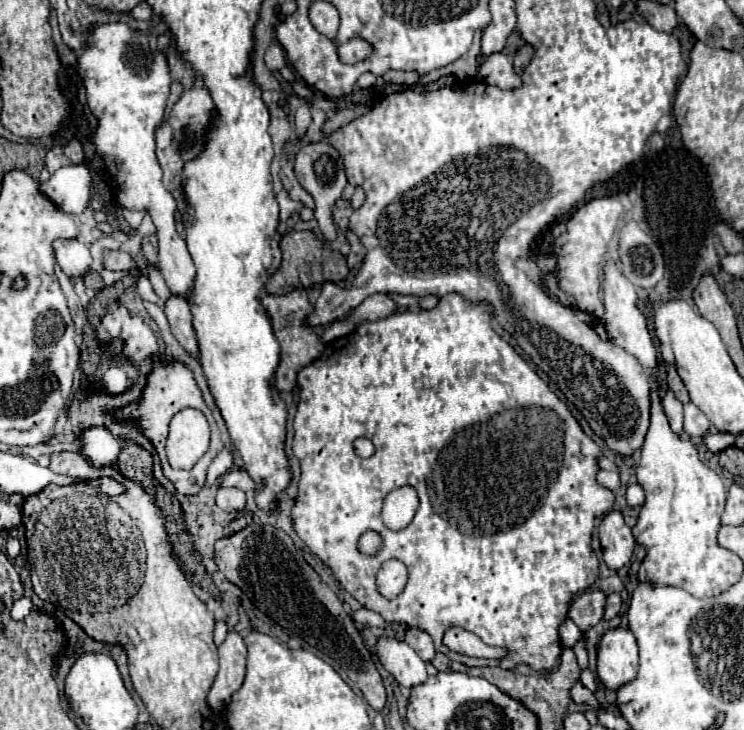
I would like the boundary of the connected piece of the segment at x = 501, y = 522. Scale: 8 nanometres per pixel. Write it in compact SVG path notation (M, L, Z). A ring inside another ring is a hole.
M456 293L444 295L438 303L438 307L430 311L420 313L396 313L388 315L378 321L366 321L358 325L350 337L344 335L332 343L326 345L324 353L304 367L298 373L298 411L294 415L294 441L292 441L292 453L300 461L300 481L298 481L298 497L290 511L292 527L298 533L298 537L308 545L308 549L320 557L320 561L332 569L334 577L340 581L340 585L356 597L366 609L376 611L384 617L386 623L402 623L402 625L414 625L430 633L434 639L436 651L448 655L452 661L460 661L468 667L502 667L502 669L514 669L516 665L524 663L530 665L534 671L550 671L558 665L562 645L558 627L566 619L572 597L580 595L588 587L594 585L598 579L598 557L590 547L592 541L592 529L594 519L598 511L610 511L614 507L614 493L610 489L604 489L596 481L598 473L598 457L602 455L602 449L580 429L574 415L568 411L568 407L550 391L550 387L530 369L530 365L504 341L500 339L490 323L488 317L492 315L492 309L486 303L468 303ZM368 437L374 443L374 455L368 459L362 459L354 453L354 439ZM410 485L416 489L420 507L416 509L416 515L412 523L402 531L390 531L382 519L382 503L386 495L398 487ZM366 529L374 529L382 533L384 547L378 551L378 555L368 557L362 555L356 547L360 535ZM388 559L400 559L408 567L408 583L406 589L396 599L384 599L376 591L376 571L380 565ZM450 627L462 627L474 635L478 635L486 645L490 647L506 647L510 653L506 659L480 659L480 657L466 657L456 651L448 651L448 647L442 643L442 637L446 629Z

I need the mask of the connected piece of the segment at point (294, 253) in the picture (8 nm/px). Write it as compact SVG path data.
M288 231L280 239L280 249L282 249L282 263L278 271L270 275L264 287L272 295L284 295L300 287L322 285L324 281L338 283L338 281L344 281L348 275L346 259L338 251L332 251L330 247L322 245L312 231Z

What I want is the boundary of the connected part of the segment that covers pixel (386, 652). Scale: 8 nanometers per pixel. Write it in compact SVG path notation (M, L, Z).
M378 637L376 655L384 669L390 671L394 679L404 687L414 687L428 677L424 661L404 641L392 637Z

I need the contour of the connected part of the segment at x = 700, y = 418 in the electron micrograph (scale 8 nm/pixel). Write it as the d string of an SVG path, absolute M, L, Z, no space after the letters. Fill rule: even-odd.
M686 403L684 405L684 433L690 437L704 437L708 433L710 427L710 419L694 405L694 403Z

